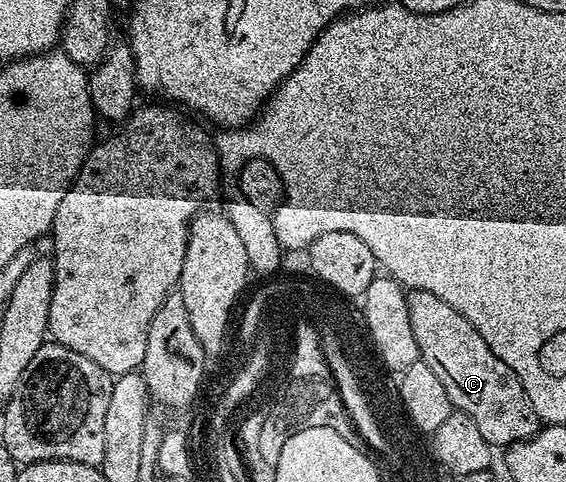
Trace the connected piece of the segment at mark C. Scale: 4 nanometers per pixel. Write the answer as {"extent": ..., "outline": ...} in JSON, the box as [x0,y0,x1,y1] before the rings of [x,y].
{"extent":[405,289,543,448],"outline":[[[410,289],[405,299],[407,312],[411,316],[411,330],[415,332],[415,344],[419,344],[420,361],[426,362],[435,376],[439,376],[443,388],[447,388],[447,396],[454,411],[471,416],[479,432],[483,432],[483,440],[487,440],[494,448],[508,448],[535,436],[542,429],[543,423],[531,408],[527,392],[523,392],[523,384],[519,384],[519,376],[515,376],[515,372],[507,368],[507,364],[503,364],[503,360],[499,360],[491,348],[487,348],[487,340],[475,332],[471,320],[467,320],[467,316],[459,316],[459,312],[455,312],[447,300],[439,300],[439,296],[431,296],[431,292],[426,290]]]}

